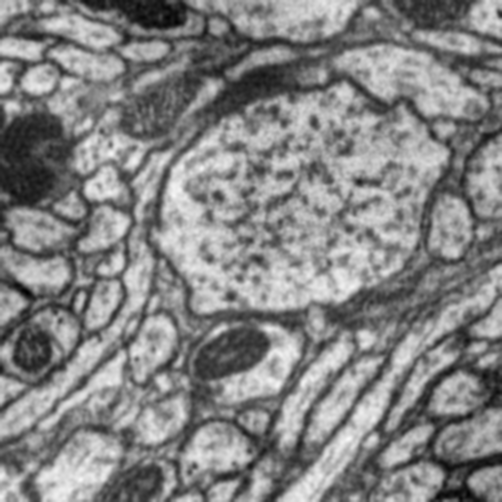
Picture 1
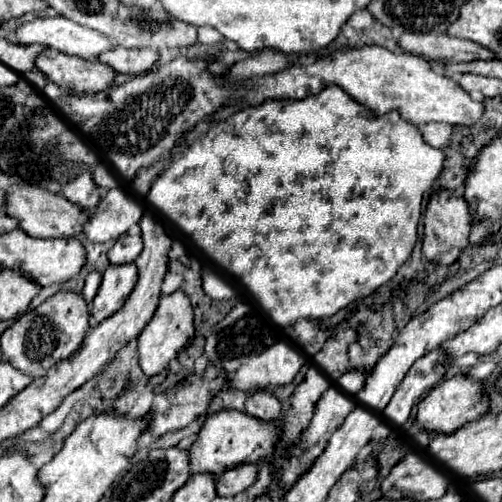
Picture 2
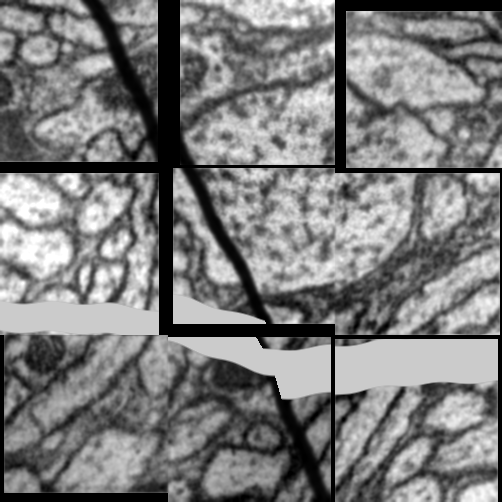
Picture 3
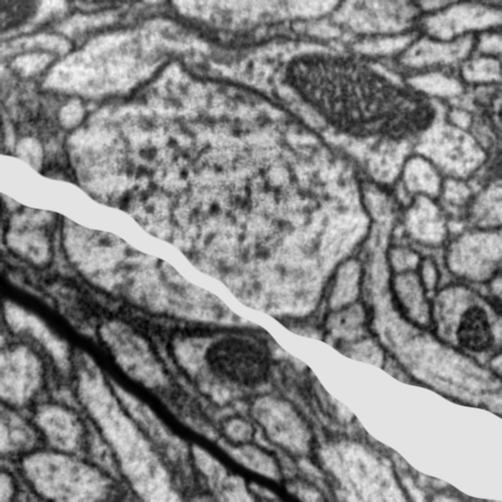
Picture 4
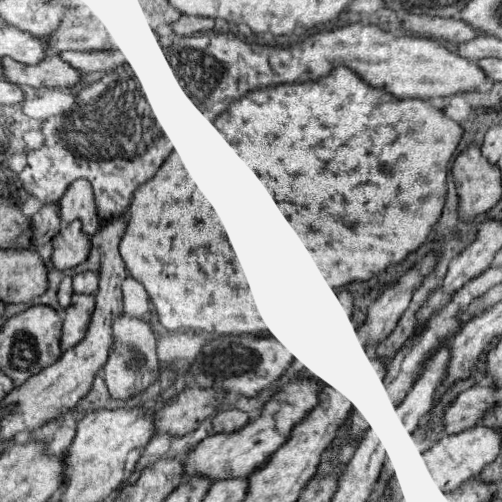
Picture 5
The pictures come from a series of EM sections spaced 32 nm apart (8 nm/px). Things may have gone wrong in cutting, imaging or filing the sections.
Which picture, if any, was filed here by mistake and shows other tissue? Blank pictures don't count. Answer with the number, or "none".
none

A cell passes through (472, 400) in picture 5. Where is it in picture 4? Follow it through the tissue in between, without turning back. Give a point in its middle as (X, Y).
(61, 433)

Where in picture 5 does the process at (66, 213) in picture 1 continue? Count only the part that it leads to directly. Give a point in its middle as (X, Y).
(46, 223)

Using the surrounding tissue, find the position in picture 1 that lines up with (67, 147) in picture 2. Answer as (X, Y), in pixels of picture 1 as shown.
(53, 162)

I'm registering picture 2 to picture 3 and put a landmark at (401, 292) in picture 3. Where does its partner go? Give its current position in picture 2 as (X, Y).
(405, 314)

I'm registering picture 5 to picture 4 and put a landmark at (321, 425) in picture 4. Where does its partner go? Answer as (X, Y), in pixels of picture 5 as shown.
(141, 406)

